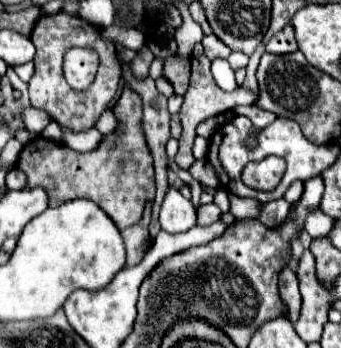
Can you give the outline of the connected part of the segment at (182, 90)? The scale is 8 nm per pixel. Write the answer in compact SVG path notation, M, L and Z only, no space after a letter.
M170 56L164 60L162 76L174 86L174 94L186 94L190 82L190 62L178 56Z

